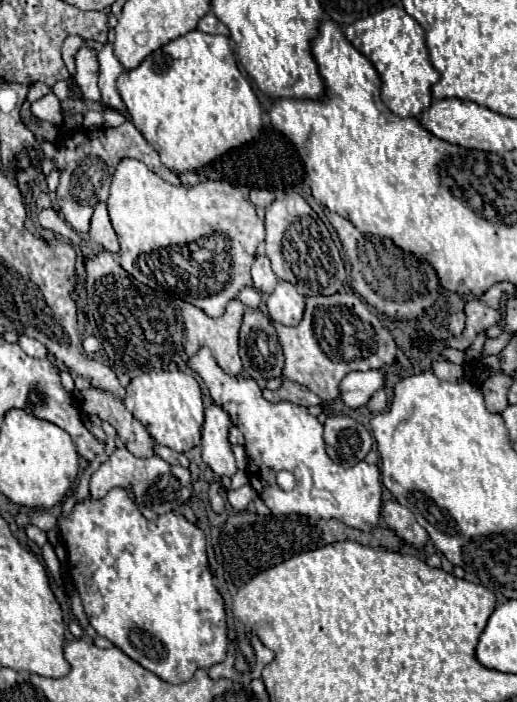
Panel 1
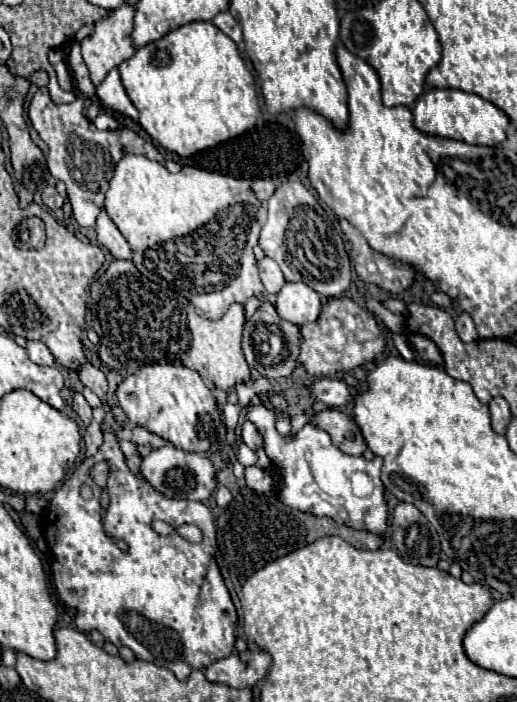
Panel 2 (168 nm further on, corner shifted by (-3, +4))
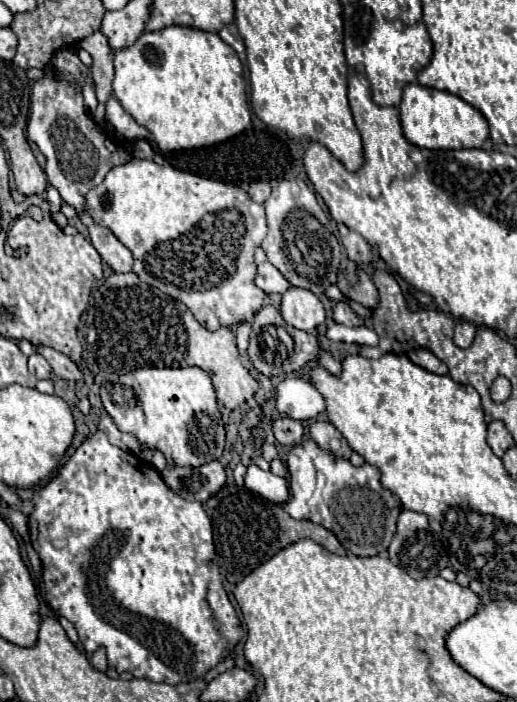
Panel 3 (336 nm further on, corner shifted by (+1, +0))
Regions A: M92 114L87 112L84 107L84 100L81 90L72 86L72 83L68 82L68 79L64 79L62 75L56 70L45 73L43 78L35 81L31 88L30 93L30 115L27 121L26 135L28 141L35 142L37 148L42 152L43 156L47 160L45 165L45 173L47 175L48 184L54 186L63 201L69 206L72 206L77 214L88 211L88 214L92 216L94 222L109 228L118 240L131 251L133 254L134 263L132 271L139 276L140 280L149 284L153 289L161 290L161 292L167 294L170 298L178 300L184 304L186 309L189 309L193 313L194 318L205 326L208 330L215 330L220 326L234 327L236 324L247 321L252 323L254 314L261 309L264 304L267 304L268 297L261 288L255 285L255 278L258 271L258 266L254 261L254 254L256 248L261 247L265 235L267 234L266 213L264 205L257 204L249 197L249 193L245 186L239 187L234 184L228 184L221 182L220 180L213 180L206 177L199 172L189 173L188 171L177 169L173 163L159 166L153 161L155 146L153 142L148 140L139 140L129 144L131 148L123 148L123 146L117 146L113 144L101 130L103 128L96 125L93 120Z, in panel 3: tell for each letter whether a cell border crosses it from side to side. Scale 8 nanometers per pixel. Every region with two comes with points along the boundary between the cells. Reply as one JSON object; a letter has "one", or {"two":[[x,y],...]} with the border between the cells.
{"A":{"two":[[152,161],[133,158],[115,165],[86,195],[88,210]]}}

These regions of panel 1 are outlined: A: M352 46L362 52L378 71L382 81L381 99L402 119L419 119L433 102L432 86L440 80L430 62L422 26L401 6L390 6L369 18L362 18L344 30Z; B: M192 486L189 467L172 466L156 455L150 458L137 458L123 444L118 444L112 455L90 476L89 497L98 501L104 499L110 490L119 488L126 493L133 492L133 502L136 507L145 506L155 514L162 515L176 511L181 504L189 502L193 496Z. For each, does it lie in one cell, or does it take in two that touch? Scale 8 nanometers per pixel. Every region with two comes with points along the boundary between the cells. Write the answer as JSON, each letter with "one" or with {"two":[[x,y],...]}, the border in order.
{"A":"one","B":"one"}

